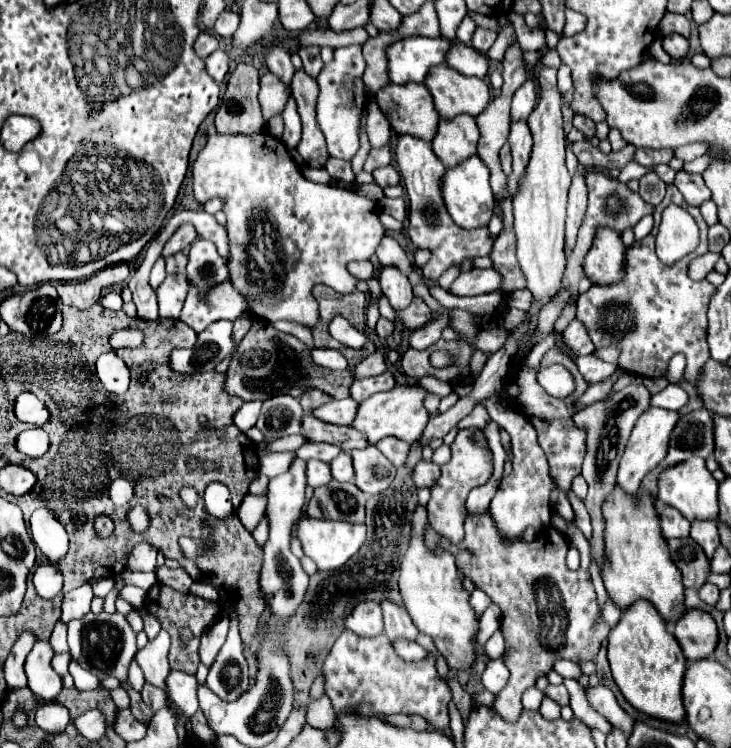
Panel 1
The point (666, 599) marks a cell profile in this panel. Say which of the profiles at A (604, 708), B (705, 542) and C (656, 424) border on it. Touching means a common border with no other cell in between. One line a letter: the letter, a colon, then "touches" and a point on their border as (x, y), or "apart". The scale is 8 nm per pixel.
A: apart
B: apart
C: touches (624, 492)

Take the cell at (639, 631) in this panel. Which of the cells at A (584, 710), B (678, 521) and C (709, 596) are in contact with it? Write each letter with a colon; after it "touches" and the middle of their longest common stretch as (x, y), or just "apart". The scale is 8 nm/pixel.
A: apart
B: apart
C: apart

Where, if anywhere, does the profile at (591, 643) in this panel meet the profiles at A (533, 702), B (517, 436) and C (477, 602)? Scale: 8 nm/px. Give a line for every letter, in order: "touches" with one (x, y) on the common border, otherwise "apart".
A: touches (523, 693)
B: touches (498, 530)
C: touches (484, 593)

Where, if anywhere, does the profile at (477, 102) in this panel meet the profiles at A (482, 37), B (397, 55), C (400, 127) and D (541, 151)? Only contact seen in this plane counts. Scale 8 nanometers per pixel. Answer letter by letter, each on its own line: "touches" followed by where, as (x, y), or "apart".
A: apart
B: touches (431, 69)
C: touches (433, 100)
D: apart

